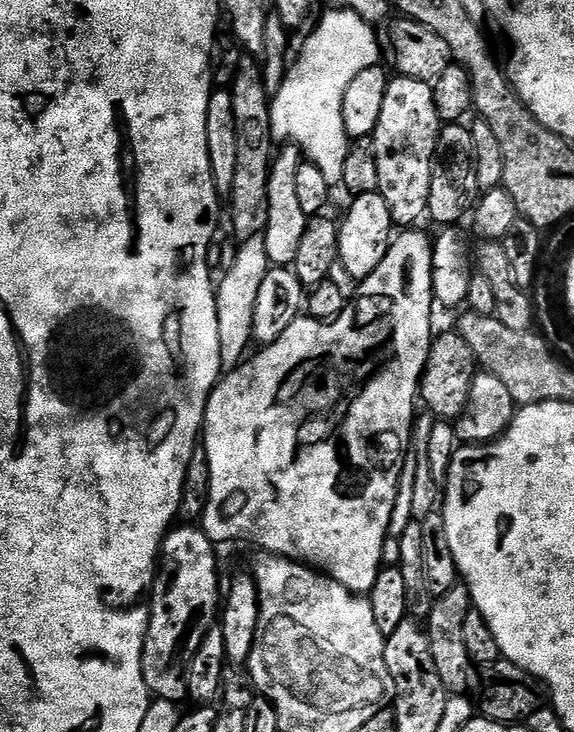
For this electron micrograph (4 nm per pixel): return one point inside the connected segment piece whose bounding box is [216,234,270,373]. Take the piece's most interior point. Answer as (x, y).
(236, 296)

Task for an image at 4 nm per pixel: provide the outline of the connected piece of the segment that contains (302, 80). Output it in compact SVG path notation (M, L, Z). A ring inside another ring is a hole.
M345 7L324 14L316 29L305 38L300 60L291 61L282 86L271 97L272 138L297 144L303 159L322 170L328 185L340 186L342 166L346 166L350 147L350 137L342 122L342 98L346 98L346 86L354 82L356 75L381 63L382 53L377 29L358 18L358 14Z

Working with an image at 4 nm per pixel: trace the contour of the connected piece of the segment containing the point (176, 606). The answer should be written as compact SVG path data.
M200 526L173 527L164 537L162 551L158 557L162 567L158 572L158 579L150 589L152 604L148 613L148 633L142 650L142 674L153 697L162 700L180 702L188 696L188 682L186 673L188 663L194 658L198 646L206 638L211 628L217 627L218 617L222 612L222 588L220 592L220 572L216 569L217 549L212 539Z

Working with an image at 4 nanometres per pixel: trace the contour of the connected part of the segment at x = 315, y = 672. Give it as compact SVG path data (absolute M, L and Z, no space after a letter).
M263 550L255 553L250 571L256 580L260 595L260 621L254 638L254 646L246 661L246 669L252 675L252 684L259 695L274 703L270 690L282 688L296 702L310 706L316 712L348 714L360 710L360 704L372 704L377 709L385 703L384 684L389 683L384 657L385 637L374 618L374 606L367 595L346 590L337 580L331 580L323 572L287 560L273 552Z

